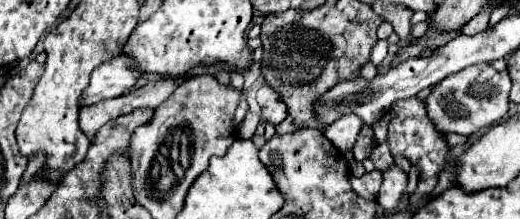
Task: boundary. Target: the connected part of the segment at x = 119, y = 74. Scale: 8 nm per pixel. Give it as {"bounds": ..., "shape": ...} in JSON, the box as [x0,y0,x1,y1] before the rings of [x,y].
{"bounds":[82,56,142,106],"shape":[[[118,56],[110,62],[98,66],[92,72],[90,86],[86,88],[86,92],[82,96],[82,104],[90,106],[90,104],[96,104],[100,100],[118,98],[126,90],[134,88],[142,74],[138,74],[138,70],[134,70],[134,66],[130,66],[128,62],[130,62],[130,58]]]}

